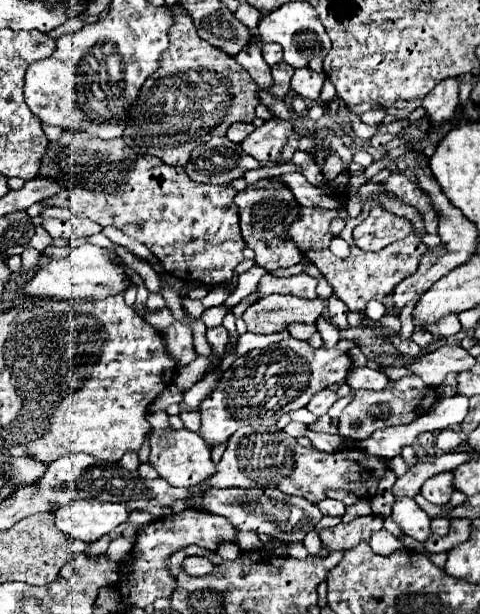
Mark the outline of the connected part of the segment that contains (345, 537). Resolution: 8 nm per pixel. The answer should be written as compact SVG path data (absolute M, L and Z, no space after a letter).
M368 515L368 517L356 517L352 523L340 523L332 529L322 529L324 533L320 535L322 539L322 551L318 557L328 557L334 551L348 551L356 547L360 541L370 541L372 533L380 531L384 525L384 519L378 515Z

